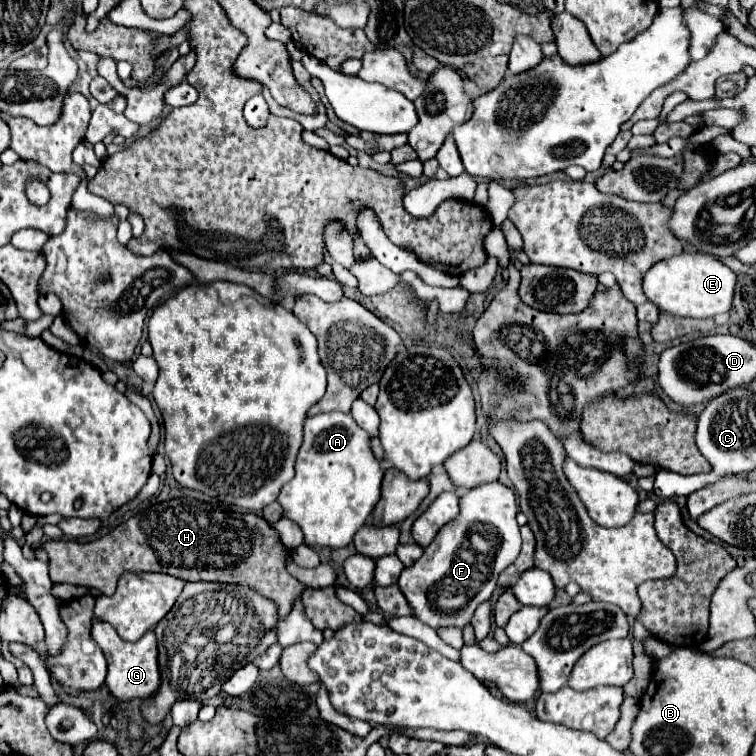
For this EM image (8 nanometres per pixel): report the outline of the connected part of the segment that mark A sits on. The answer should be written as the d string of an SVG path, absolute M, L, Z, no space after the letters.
M329 412L305 420L305 438L295 464L295 478L281 488L279 502L285 510L285 518L297 522L305 534L305 544L345 548L355 532L367 522L375 504L381 498L383 470L379 460L371 452L371 436L359 428L351 414Z

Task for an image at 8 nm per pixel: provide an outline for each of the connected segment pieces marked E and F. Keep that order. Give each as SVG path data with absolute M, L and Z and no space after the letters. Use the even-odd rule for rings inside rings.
M679 254L653 266L643 278L643 290L649 300L665 312L689 318L711 318L729 312L737 276L735 272L711 254Z
M501 482L481 484L459 498L459 516L441 528L435 540L425 548L421 560L417 560L413 568L405 568L399 578L399 588L413 606L415 618L435 630L439 626L463 628L471 622L475 608L491 598L499 572L505 570L521 550L515 514L515 492ZM471 528L489 528L487 554L479 554L469 544Z

